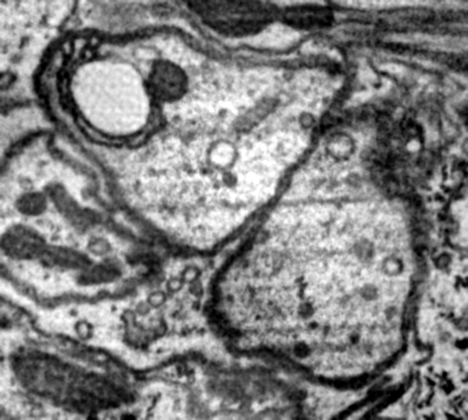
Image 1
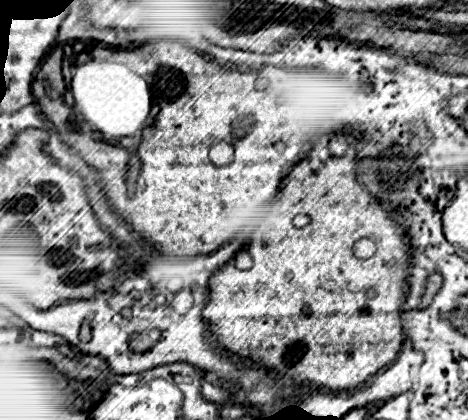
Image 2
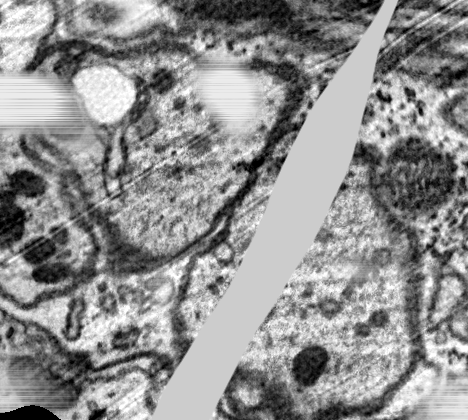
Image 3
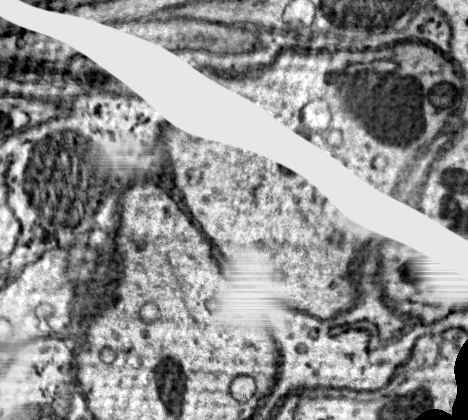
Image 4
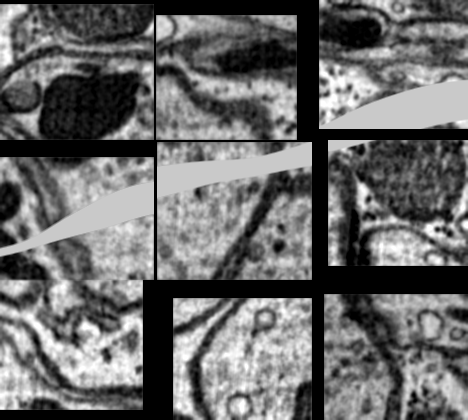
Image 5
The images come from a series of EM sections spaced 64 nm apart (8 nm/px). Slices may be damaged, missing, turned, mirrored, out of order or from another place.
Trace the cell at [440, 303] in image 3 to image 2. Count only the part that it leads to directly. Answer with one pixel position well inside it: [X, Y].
[434, 281]

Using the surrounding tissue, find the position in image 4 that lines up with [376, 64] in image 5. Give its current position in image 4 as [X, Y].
[86, 103]

